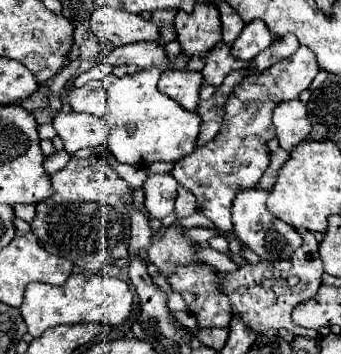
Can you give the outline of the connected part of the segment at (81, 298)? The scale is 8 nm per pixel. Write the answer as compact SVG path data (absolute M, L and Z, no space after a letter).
M83 273L71 275L65 285L51 287L47 283L29 283L25 289L25 301L21 305L23 321L33 337L41 337L49 327L73 325L73 323L109 323L121 325L133 307L131 287L117 277L91 275L85 279Z

